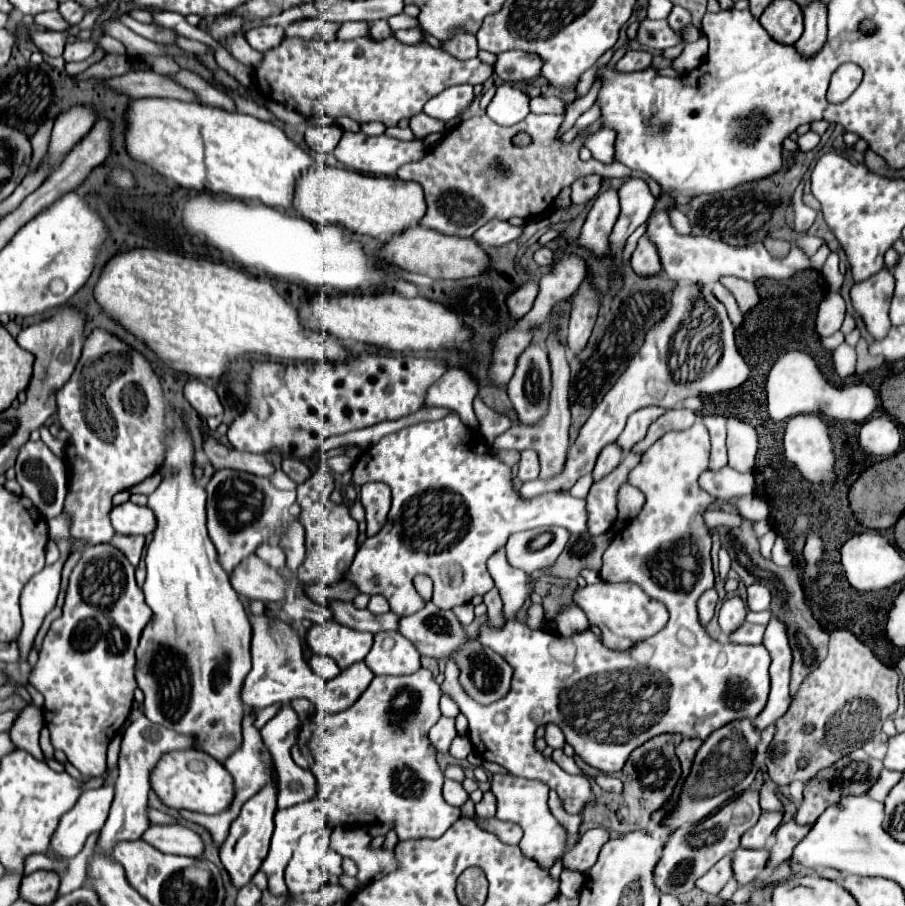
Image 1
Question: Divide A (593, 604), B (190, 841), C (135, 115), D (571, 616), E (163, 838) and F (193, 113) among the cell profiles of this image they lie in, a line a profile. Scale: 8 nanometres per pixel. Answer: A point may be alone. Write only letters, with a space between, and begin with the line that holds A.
A
B E
C F
D

